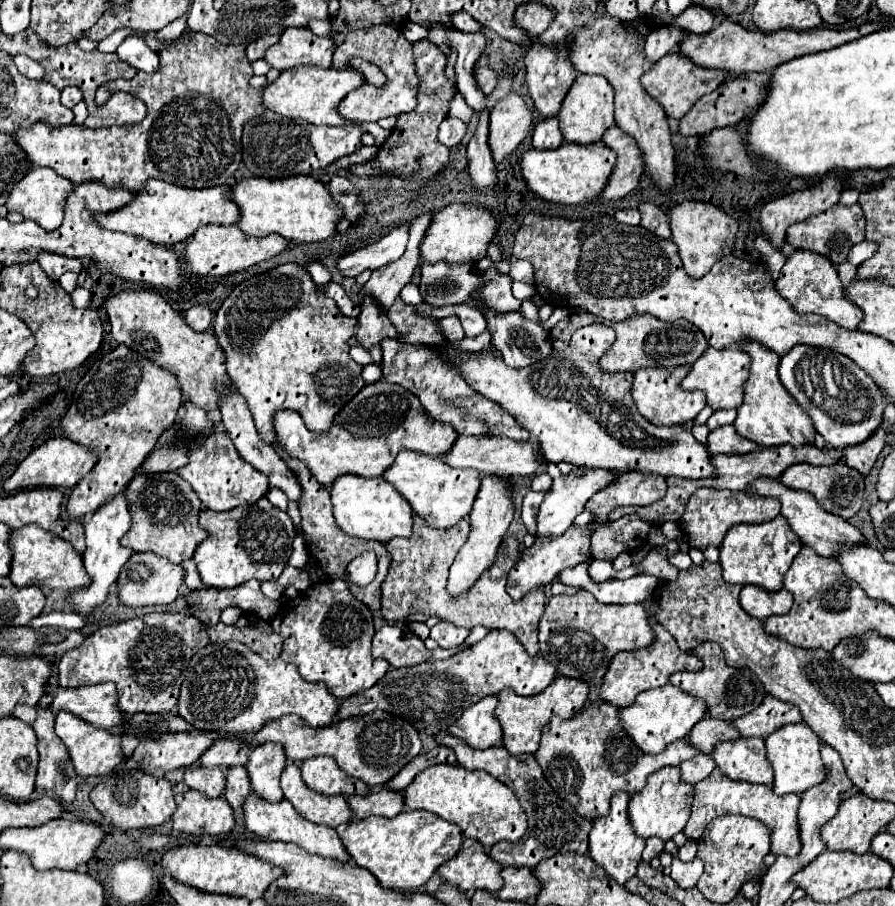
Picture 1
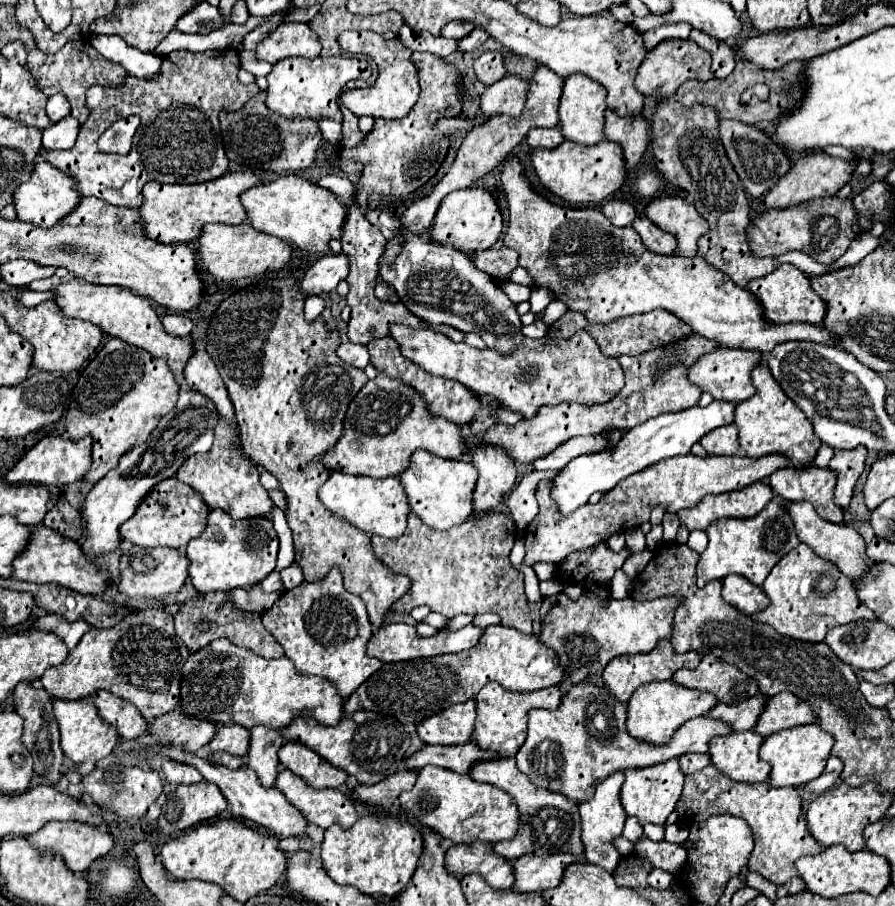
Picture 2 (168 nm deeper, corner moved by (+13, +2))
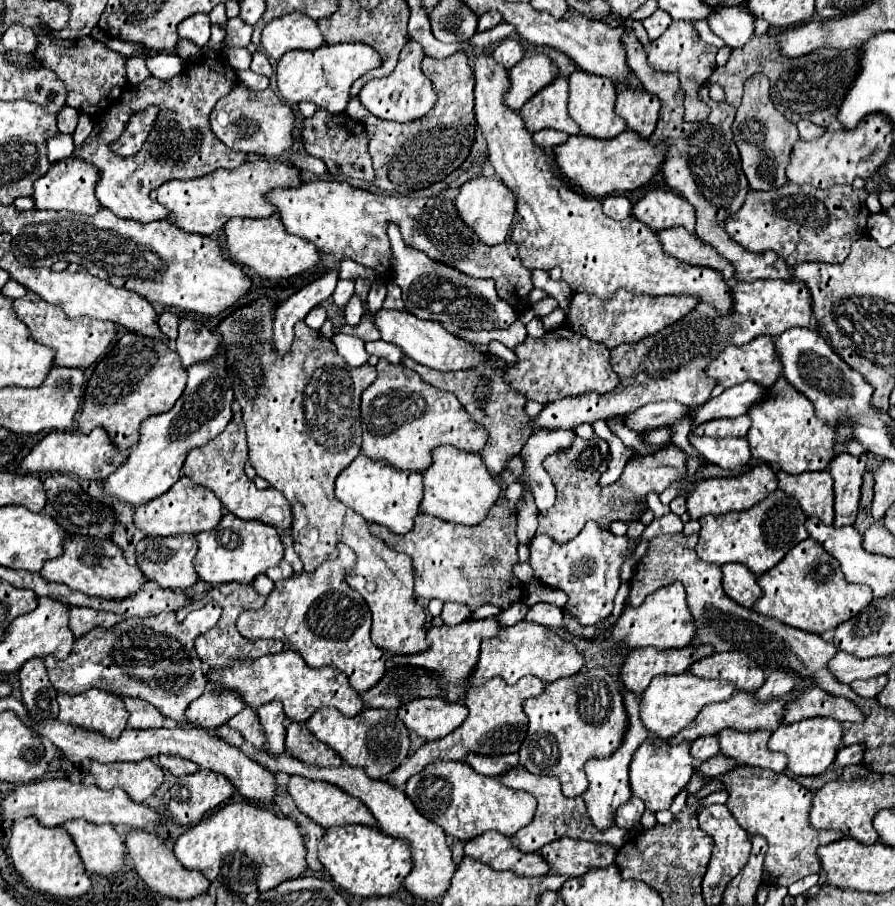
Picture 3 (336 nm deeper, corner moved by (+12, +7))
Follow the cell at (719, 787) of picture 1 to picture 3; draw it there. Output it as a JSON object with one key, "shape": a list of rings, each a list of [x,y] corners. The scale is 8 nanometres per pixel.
{"shape":[[[751,766],[735,768],[733,772],[719,778],[699,778],[693,776],[687,784],[687,792],[695,794],[709,780],[721,780],[729,792],[727,808],[739,822],[743,830],[749,834],[761,834],[769,842],[769,850],[765,854],[763,866],[763,884],[765,886],[791,886],[793,882],[821,872],[821,860],[817,856],[817,848],[823,844],[831,844],[841,840],[845,834],[841,830],[815,830],[809,826],[809,810],[811,810],[811,790],[803,788],[795,780],[785,774],[777,774],[773,770],[757,770]]]}

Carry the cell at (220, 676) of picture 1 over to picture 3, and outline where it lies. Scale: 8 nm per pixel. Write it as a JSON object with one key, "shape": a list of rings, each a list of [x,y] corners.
{"shape":[[[293,650],[267,654],[257,660],[237,662],[233,668],[227,668],[227,670],[213,670],[209,674],[209,682],[215,684],[217,688],[237,690],[241,698],[247,702],[247,706],[253,710],[257,710],[261,704],[267,704],[271,700],[281,700],[285,714],[293,722],[309,720],[323,706],[333,706],[343,716],[349,716],[349,718],[357,716],[365,708],[359,692],[351,688],[345,672],[339,672],[337,668],[311,668]]]}

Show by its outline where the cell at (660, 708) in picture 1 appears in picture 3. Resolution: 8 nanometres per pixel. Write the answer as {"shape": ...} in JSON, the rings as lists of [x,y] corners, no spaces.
{"shape":[[[689,672],[679,676],[657,676],[649,684],[649,688],[643,692],[641,698],[641,720],[647,726],[647,730],[659,738],[673,738],[677,732],[681,732],[689,722],[697,718],[697,714],[703,710],[703,706],[713,702],[729,700],[735,692],[735,686],[727,680],[703,680]]]}

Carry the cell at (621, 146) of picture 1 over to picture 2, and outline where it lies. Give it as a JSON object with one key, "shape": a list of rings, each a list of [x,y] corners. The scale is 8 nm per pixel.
{"shape":[[[606,111],[604,135],[608,141],[622,147],[626,169],[632,171],[648,145],[648,121],[642,117],[618,117],[616,113]]]}

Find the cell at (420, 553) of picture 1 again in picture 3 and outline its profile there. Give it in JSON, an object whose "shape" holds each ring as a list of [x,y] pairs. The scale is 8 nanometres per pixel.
{"shape":[[[495,504],[489,510],[487,518],[477,526],[461,526],[445,522],[441,518],[433,518],[429,514],[417,514],[413,530],[403,536],[393,534],[381,524],[371,524],[371,534],[379,536],[389,548],[411,556],[415,568],[417,598],[459,602],[475,610],[483,604],[483,594],[491,594],[487,602],[497,604],[501,608],[509,608],[523,596],[525,586],[511,572],[511,568],[519,562],[515,526],[515,512],[507,506]]]}

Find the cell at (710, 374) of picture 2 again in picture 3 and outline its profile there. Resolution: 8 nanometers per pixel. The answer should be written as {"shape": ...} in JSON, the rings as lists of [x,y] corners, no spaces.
{"shape":[[[761,336],[755,338],[753,342],[745,344],[745,346],[729,346],[725,348],[709,366],[707,366],[707,374],[711,378],[715,378],[719,384],[723,384],[725,388],[741,384],[741,382],[757,382],[761,386],[773,386],[777,382],[777,378],[781,376],[781,362],[777,362],[777,352],[775,352],[775,342],[769,336]]]}

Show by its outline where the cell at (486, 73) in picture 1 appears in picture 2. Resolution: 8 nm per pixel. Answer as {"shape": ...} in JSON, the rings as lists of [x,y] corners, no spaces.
{"shape":[[[498,51],[496,53],[482,53],[474,61],[474,73],[486,87],[494,85],[498,79],[502,79],[506,75],[502,55]]]}

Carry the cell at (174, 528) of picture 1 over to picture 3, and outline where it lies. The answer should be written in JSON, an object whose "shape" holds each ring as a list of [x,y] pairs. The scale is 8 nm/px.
{"shape":[[[187,476],[179,478],[179,482],[167,490],[165,494],[157,496],[155,500],[141,504],[135,512],[135,526],[141,528],[147,536],[177,536],[177,534],[199,534],[203,530],[211,530],[219,524],[219,520],[225,516],[225,508],[217,496],[195,482],[191,482]]]}

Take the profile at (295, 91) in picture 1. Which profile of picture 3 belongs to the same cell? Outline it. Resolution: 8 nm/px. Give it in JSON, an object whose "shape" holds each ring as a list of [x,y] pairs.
{"shape":[[[345,42],[345,44],[323,44],[321,48],[309,50],[293,50],[283,54],[277,66],[277,84],[283,98],[291,104],[299,104],[303,100],[317,104],[319,108],[329,110],[331,114],[343,112],[349,102],[349,90],[357,78],[365,72],[379,68],[381,56],[373,46],[363,42]]]}

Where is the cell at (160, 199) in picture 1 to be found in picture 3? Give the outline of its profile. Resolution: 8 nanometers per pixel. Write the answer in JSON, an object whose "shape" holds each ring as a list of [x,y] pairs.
{"shape":[[[245,162],[237,170],[217,170],[215,174],[193,180],[171,180],[151,192],[153,200],[159,200],[173,212],[175,224],[185,232],[211,236],[227,224],[229,218],[267,218],[275,212],[275,206],[267,202],[267,194],[275,188],[301,186],[301,172],[283,162]]]}

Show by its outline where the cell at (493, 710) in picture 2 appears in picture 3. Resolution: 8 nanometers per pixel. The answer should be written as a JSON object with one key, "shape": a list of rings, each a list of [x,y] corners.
{"shape":[[[523,676],[515,686],[509,686],[503,678],[491,678],[481,686],[471,686],[465,696],[465,706],[469,710],[467,720],[447,734],[445,738],[425,742],[405,764],[389,774],[389,784],[403,786],[411,776],[419,774],[427,764],[437,758],[445,760],[463,760],[467,754],[485,754],[485,756],[499,756],[499,754],[513,754],[519,750],[525,734],[527,734],[528,718],[521,712],[521,702],[531,696],[539,696],[543,690],[543,682],[535,676]]]}

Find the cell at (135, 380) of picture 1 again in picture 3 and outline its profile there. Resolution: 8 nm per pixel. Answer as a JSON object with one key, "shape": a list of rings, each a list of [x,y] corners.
{"shape":[[[125,334],[113,348],[113,352],[109,356],[105,356],[93,370],[91,380],[87,384],[85,390],[85,402],[81,412],[77,414],[77,422],[79,422],[79,430],[81,432],[91,432],[95,426],[103,426],[107,428],[113,444],[121,450],[131,448],[137,438],[139,438],[139,426],[147,416],[153,414],[161,414],[173,408],[173,404],[179,400],[179,396],[183,394],[187,384],[187,370],[181,366],[181,358],[177,358],[177,352],[157,340],[149,340],[149,338],[141,338],[137,334]]]}

